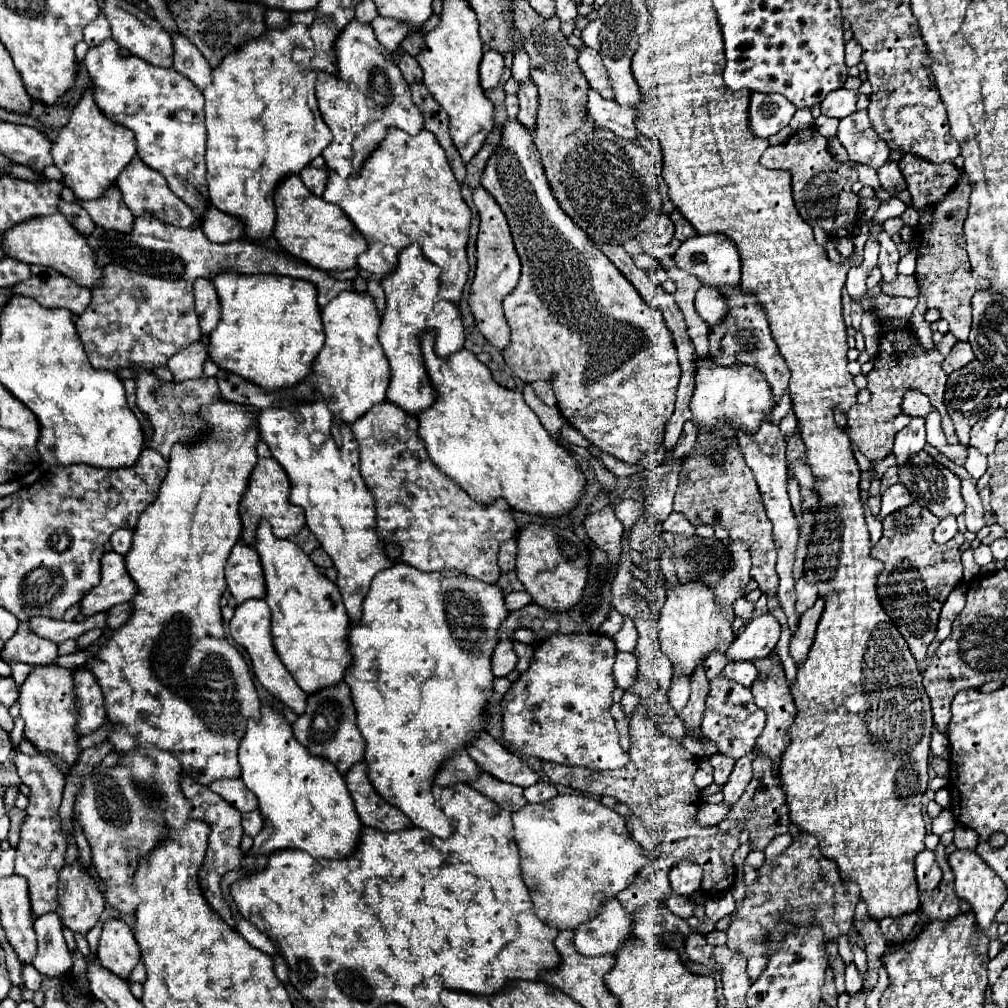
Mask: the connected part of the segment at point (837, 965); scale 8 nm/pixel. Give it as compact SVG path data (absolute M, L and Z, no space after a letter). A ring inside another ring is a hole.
M836 958L830 962L832 970L834 970L834 980L836 980L836 992L844 994L844 962L842 958Z

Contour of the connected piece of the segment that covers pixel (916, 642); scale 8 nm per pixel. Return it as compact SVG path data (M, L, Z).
M918 502L910 504L908 508L896 510L892 512L888 518L882 520L884 524L884 534L880 538L880 542L872 548L872 556L884 562L884 570L878 578L878 594L882 600L882 606L886 610L886 614L894 620L894 624L898 626L900 634L904 636L904 640L908 642L908 648L912 652L912 656L920 662L926 656L926 648L930 646L930 642L934 640L934 632L936 632L936 624L938 624L938 614L942 604L946 602L948 594L956 588L956 584L962 582L962 562L960 562L960 552L958 548L965 542L964 535L957 533L954 538L945 544L936 544L932 538L932 530L940 520L924 506L920 506Z

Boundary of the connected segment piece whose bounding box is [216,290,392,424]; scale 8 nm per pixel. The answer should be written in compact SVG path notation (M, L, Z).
M356 290L340 292L340 296L330 300L320 314L326 332L326 342L320 354L316 356L316 360L312 362L308 378L290 389L265 392L242 377L220 369L216 379L222 397L263 410L280 400L305 400L305 393L313 393L314 388L316 392L322 394L322 400L328 402L328 410L332 412L332 418L336 422L346 422L346 424L352 424L362 414L366 414L374 404L386 400L388 380L392 372L388 368L388 360L376 336L380 328L380 314L370 294Z

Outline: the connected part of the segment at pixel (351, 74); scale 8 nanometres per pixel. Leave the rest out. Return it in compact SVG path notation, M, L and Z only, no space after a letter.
M354 18L336 38L334 54L338 72L316 72L316 98L320 114L332 132L332 142L324 148L322 156L328 168L338 172L342 178L348 178L360 170L366 156L386 136L388 126L396 126L408 134L418 134L424 120L410 98L408 82L392 60L392 52L378 42L370 22Z

